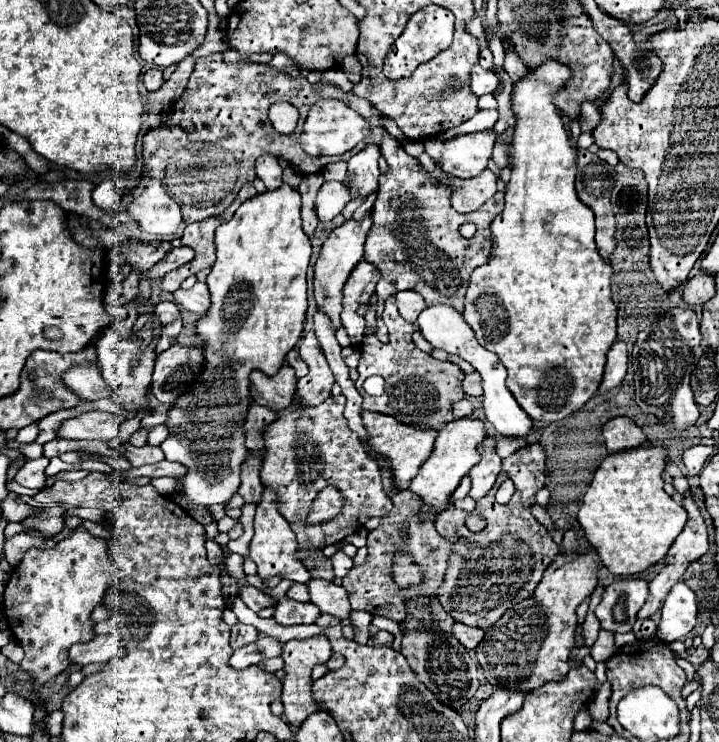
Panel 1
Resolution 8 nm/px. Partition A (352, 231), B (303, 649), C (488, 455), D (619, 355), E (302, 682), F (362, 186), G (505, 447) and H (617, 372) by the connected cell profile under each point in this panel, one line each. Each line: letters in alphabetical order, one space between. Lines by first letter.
A
B E
C
D H
F
G

